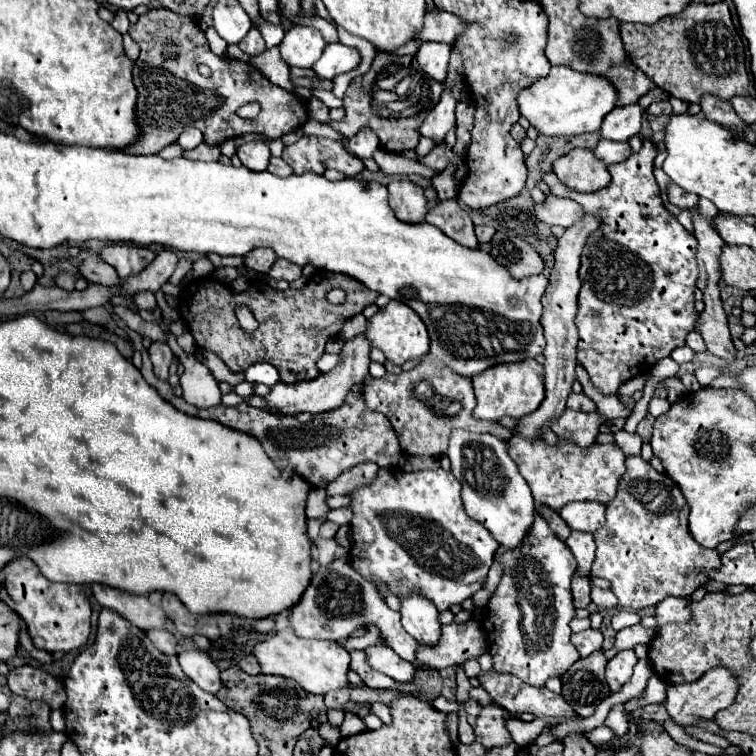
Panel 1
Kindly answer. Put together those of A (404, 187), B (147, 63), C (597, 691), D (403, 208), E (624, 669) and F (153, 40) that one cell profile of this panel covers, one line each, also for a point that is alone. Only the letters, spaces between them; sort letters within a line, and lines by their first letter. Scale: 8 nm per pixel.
A D
B F
C
E

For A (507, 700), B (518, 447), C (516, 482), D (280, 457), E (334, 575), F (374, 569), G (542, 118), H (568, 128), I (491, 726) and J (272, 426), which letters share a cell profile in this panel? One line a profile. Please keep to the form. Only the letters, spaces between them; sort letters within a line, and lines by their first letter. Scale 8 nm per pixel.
A
B
C
D J
E
F
G H
I

